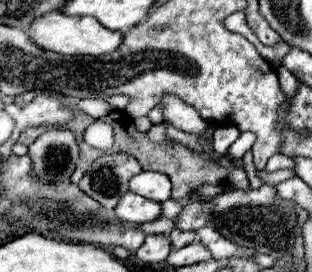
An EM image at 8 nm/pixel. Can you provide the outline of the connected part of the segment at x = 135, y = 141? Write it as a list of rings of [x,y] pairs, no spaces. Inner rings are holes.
[[[112,110],[106,118],[102,118],[104,122],[108,122],[114,128],[114,146],[106,152],[126,152],[130,156],[134,156],[142,170],[156,170],[166,174],[172,180],[172,198],[174,200],[182,200],[186,198],[194,188],[202,186],[202,184],[222,184],[226,180],[226,170],[220,168],[210,156],[200,154],[190,150],[184,144],[160,144],[160,142],[152,142],[148,138],[148,134],[142,134],[134,128],[132,118],[126,116],[124,112]]]

